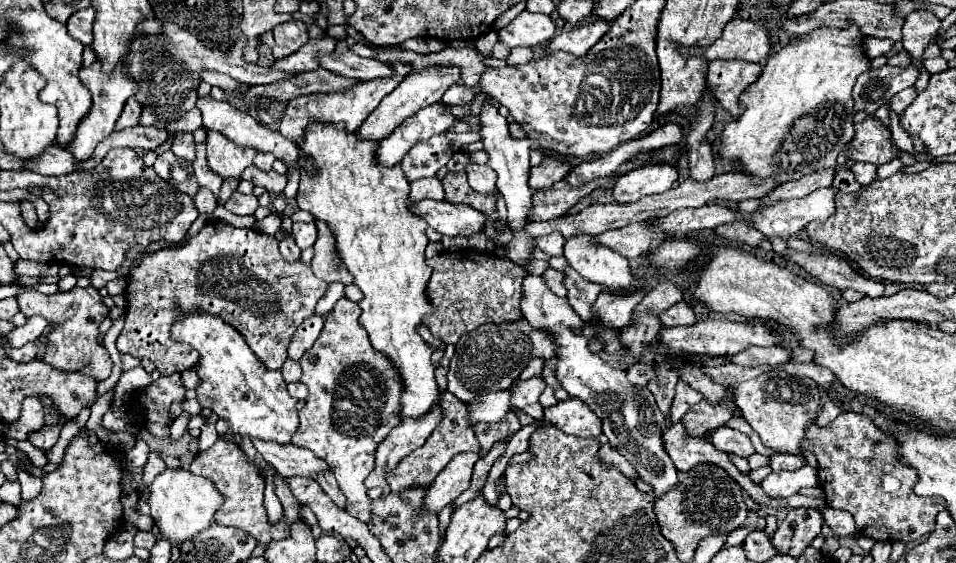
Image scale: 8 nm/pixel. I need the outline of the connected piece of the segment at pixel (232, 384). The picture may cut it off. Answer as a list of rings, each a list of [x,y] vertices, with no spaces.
[[[209,314],[183,316],[173,324],[173,338],[191,344],[201,354],[201,360],[195,366],[201,378],[197,386],[197,398],[205,408],[213,410],[219,416],[217,420],[219,436],[233,432],[245,438],[241,444],[241,450],[247,454],[247,458],[253,458],[253,462],[257,462],[257,466],[261,468],[265,476],[265,484],[267,484],[265,508],[271,522],[277,522],[283,514],[283,506],[279,504],[279,498],[273,492],[275,470],[257,454],[257,450],[251,444],[251,438],[275,440],[281,444],[291,442],[291,436],[297,432],[297,426],[299,426],[299,416],[295,408],[297,399],[289,396],[287,384],[281,372],[265,370],[261,362],[257,362],[257,356],[249,350],[249,346],[241,338],[241,334],[217,316],[209,316]]]

